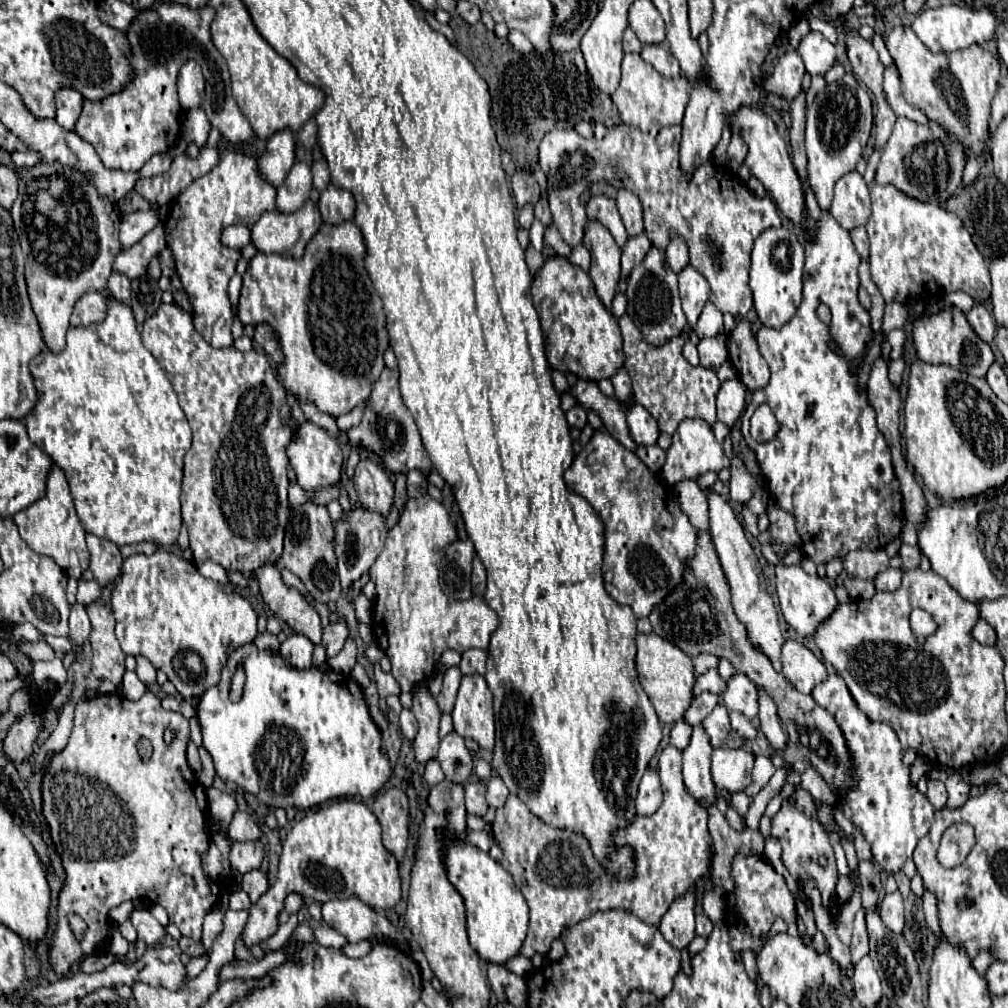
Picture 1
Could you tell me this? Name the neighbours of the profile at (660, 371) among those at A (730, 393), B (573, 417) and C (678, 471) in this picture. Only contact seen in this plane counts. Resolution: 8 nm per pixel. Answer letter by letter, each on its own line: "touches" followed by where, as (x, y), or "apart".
A: touches (715, 401)
B: apart
C: touches (691, 419)

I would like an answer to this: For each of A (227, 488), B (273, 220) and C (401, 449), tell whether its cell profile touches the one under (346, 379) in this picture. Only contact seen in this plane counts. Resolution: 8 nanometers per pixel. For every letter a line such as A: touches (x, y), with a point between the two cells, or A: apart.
A: touches (281, 381)
B: touches (292, 256)
C: touches (373, 385)

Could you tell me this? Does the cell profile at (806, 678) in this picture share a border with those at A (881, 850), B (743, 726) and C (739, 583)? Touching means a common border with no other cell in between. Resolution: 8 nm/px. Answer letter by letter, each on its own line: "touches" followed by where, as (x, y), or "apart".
A: touches (819, 683)
B: apart
C: touches (780, 655)

